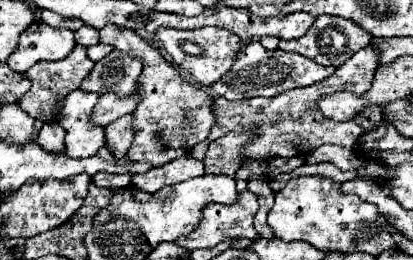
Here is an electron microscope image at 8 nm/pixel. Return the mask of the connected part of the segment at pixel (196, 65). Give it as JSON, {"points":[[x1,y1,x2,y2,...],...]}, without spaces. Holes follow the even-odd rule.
{"points":[[205,26,199,30,175,30,175,28,159,28,157,30,157,38,163,42,167,54,171,56,175,68,187,76,191,76,191,80,195,80,201,86,211,86,215,80,221,78,223,72,231,70,231,66,235,64,235,56,239,54,239,50,243,48,241,38,237,38,233,32,223,30,223,28,215,28,215,26],[183,42,193,42,197,44,203,54,201,56,193,56,193,54,185,54,181,50]]}

